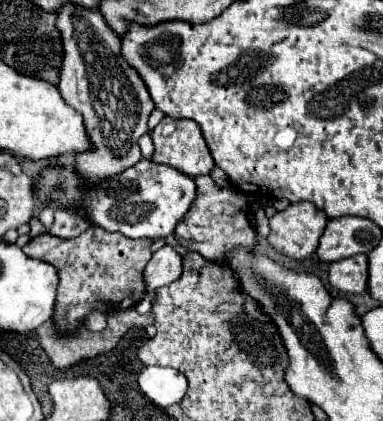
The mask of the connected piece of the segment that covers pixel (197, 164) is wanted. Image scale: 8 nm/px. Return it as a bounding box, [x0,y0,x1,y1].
[150,117,214,177]

